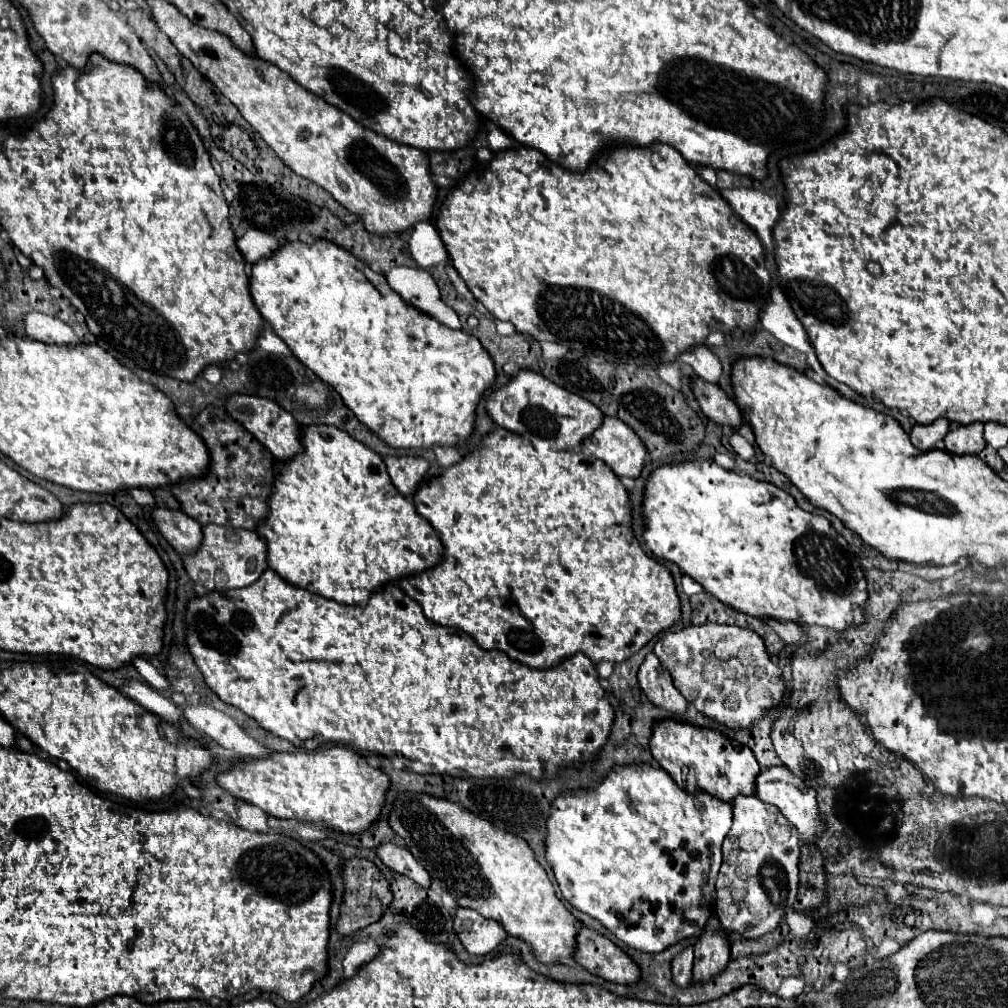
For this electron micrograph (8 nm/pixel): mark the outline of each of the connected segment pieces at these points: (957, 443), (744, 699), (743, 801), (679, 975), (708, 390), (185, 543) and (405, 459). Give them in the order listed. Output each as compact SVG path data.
M967 424L967 426L957 426L953 428L945 440L945 450L957 456L965 454L979 454L985 448L985 438L983 438L983 424Z
M703 624L667 632L655 644L663 668L669 668L675 688L699 712L729 730L749 730L767 710L781 704L785 680L777 662L771 660L763 638L739 626Z
M755 796L733 800L733 826L723 842L723 864L717 876L717 918L721 928L757 940L773 932L787 908L797 902L799 838L795 826L771 804Z
M693 948L683 950L675 960L673 960L673 980L675 984L679 984L681 988L685 988L685 984L691 982L691 968L693 968Z
M697 378L693 382L693 392L697 396L697 402L703 410L703 414L713 420L715 424L721 426L729 426L731 430L739 430L741 428L741 412L739 406L717 386L717 384L709 384L701 378Z
M155 508L153 520L159 528L159 532L167 538L167 542L181 554L189 556L199 548L201 544L201 526L191 520L185 512L179 510L167 510L167 508Z
M385 456L383 458L387 464L387 472L395 484L395 488L405 496L413 498L415 490L419 484L425 480L429 472L429 462L423 458L413 458L413 456Z

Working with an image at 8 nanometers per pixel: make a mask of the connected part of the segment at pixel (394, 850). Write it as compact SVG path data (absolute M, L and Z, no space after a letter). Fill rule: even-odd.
M393 842L389 844L381 844L377 850L377 856L381 858L381 862L395 870L397 874L403 874L407 878L411 878L415 884L419 884L421 888L429 888L431 886L431 876L427 874L427 870L411 856L411 852L407 848L401 848Z

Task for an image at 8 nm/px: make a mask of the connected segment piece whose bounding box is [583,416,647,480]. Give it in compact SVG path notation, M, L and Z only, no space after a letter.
M605 416L601 428L583 440L583 450L591 456L603 460L617 476L639 478L645 460L647 448L639 436L619 418Z

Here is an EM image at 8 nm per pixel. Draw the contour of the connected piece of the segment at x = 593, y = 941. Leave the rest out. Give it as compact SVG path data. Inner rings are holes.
M581 926L577 936L575 962L595 976L617 984L635 984L639 980L639 966L609 938Z

